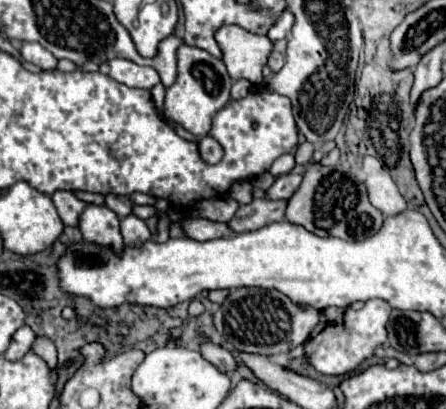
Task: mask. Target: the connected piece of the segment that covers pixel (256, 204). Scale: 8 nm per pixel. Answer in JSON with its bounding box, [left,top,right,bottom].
[227,199,287,233]

